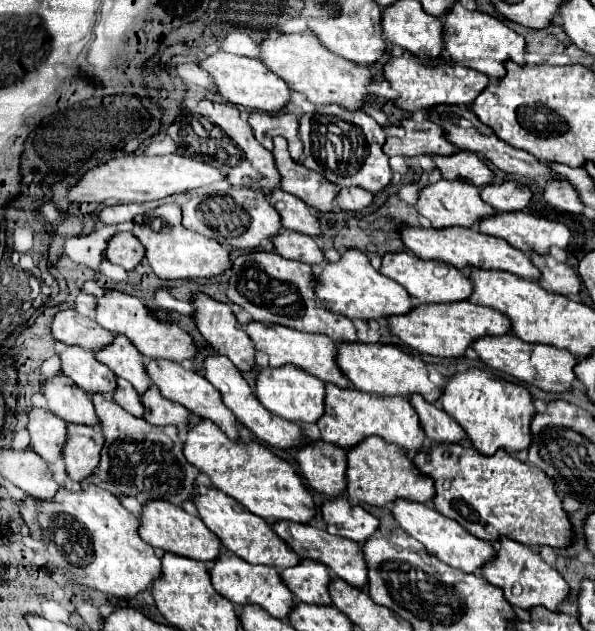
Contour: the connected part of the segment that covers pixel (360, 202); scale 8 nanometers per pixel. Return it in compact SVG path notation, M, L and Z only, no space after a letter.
M352 186L352 188L338 188L338 208L340 210L346 210L346 212L362 212L370 202L372 202L374 194L370 194L368 190L362 190L358 186Z

